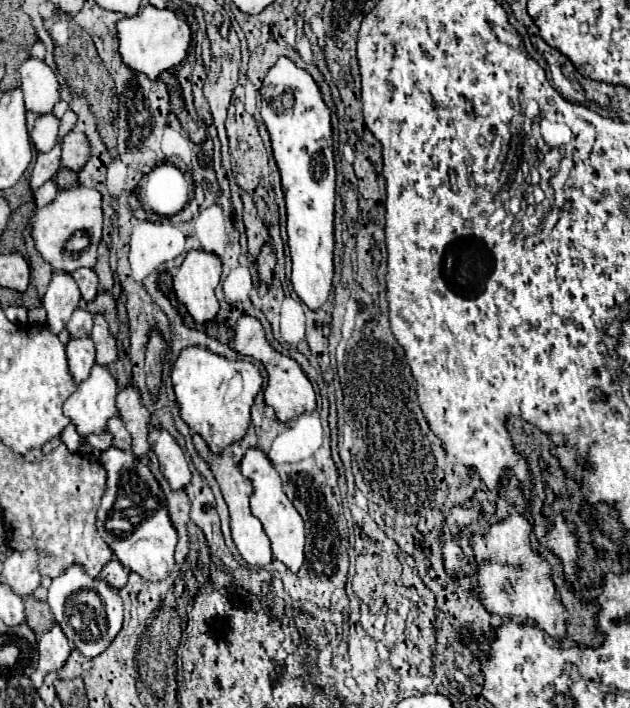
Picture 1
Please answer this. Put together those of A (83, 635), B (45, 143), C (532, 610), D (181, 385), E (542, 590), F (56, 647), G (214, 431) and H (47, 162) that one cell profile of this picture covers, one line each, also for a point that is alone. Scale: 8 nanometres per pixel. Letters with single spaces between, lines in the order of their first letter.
A
B
C E
D G
F
H

